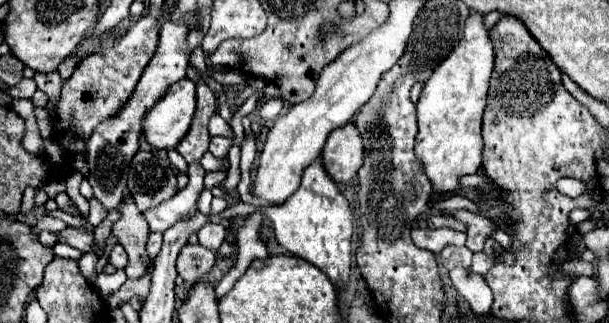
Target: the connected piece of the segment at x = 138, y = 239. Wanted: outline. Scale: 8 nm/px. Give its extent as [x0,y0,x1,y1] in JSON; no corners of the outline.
[111,196,149,278]

